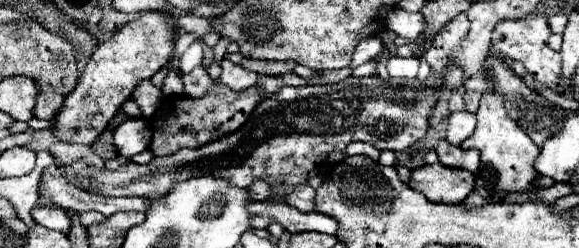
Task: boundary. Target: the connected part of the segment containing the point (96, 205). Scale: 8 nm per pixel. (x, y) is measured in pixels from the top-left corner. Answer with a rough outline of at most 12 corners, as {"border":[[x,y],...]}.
{"border":[[46,167],[40,197],[68,211],[146,211],[144,197],[102,197]]}

